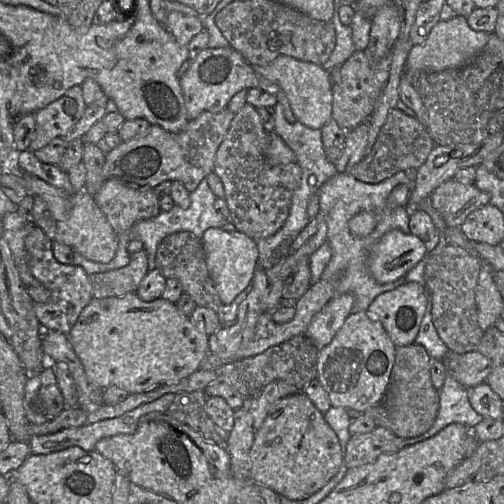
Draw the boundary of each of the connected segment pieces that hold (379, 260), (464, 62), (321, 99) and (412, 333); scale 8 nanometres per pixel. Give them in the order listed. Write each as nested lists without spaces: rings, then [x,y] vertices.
[[[391,229],[370,248],[368,271],[376,282],[392,283],[403,277],[426,255],[425,243],[418,237]]]
[[[456,15],[447,21],[440,20],[424,42],[412,46],[406,59],[406,68],[439,72],[465,67],[484,49],[489,35],[487,32],[472,29],[465,16]]]
[[[279,56],[266,65],[252,65],[253,70],[263,78],[278,85],[289,102],[296,119],[307,127],[321,129],[331,119],[333,92],[328,71],[322,65]]]
[[[407,282],[378,295],[368,313],[382,324],[396,347],[404,347],[414,344],[426,305],[425,287]]]

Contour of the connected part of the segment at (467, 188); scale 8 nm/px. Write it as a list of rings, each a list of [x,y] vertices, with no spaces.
[[[454,178],[440,184],[430,199],[447,227],[461,227],[471,212],[490,202],[489,195],[475,184],[462,184]]]

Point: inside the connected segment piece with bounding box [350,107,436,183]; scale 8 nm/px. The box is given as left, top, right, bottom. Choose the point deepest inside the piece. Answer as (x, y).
(403, 142)

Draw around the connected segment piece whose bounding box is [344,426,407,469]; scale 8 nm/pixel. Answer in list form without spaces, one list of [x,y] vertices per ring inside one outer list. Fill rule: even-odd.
[[[383,426],[372,431],[351,435],[344,448],[344,464],[349,468],[374,461],[383,453],[394,453],[406,447],[406,441]]]

